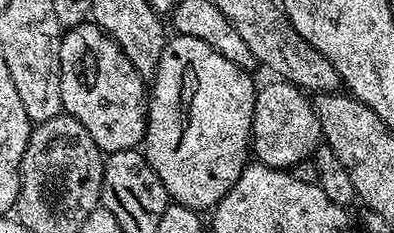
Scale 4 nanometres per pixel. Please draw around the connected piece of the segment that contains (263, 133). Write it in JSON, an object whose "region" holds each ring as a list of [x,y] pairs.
{"region":[[[284,81],[272,82],[257,92],[251,151],[256,162],[268,167],[293,169],[308,155],[310,158],[322,142],[320,121],[317,120],[312,98],[304,90]]]}

